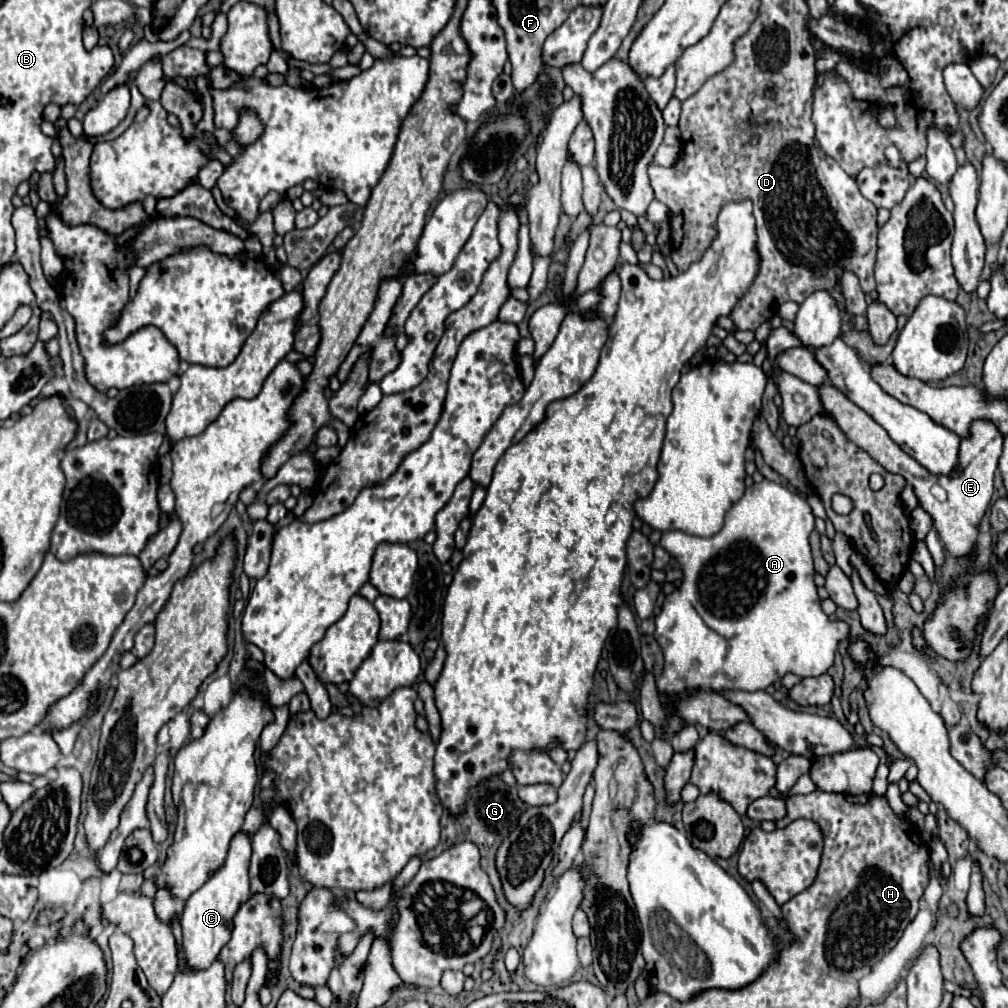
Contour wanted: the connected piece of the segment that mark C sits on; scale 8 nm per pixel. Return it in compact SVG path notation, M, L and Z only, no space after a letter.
M238 832L232 842L224 864L210 876L210 880L198 888L184 906L182 914L182 956L190 970L206 970L228 944L232 936L232 916L236 916L242 902L250 898L248 864L250 864L250 838Z

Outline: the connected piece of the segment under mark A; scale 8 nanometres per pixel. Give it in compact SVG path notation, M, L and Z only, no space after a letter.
M764 478L760 484L746 488L744 496L732 504L726 512L724 528L718 534L710 538L692 536L680 530L662 534L660 546L678 560L683 572L681 585L666 596L662 612L656 616L654 632L664 652L664 670L656 678L658 692L668 696L662 704L666 712L664 740L672 740L674 734L686 726L684 720L672 712L672 700L684 696L684 692L692 692L692 688L704 688L706 692L756 692L766 690L788 672L802 678L822 676L834 664L838 644L848 640L850 626L843 621L830 620L822 610L808 542L812 530L814 514L810 504L790 488Z

